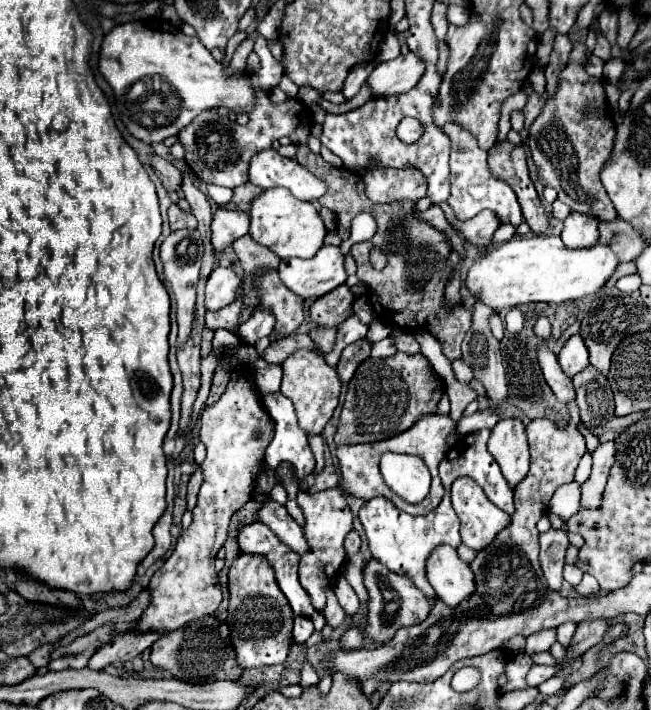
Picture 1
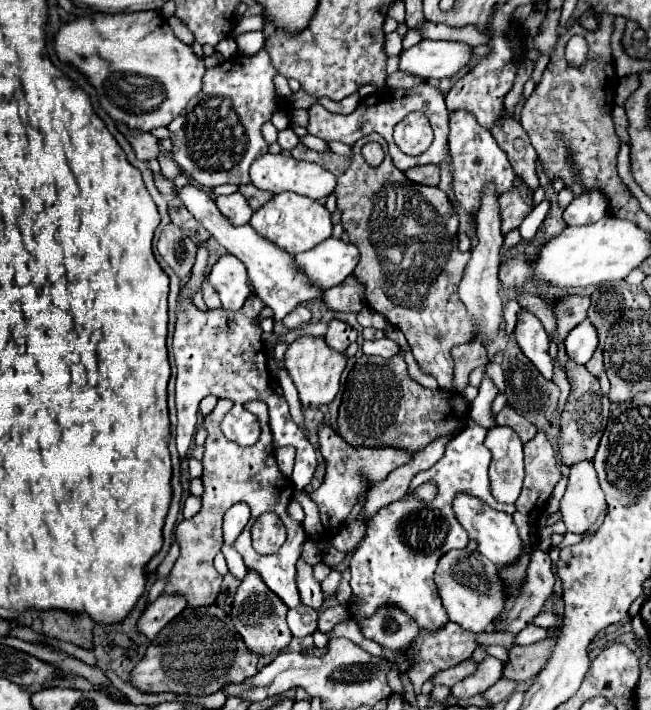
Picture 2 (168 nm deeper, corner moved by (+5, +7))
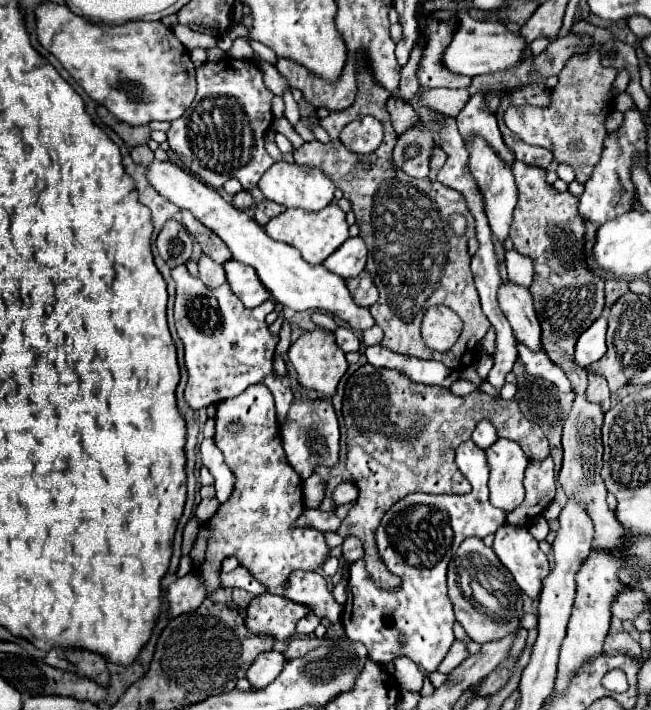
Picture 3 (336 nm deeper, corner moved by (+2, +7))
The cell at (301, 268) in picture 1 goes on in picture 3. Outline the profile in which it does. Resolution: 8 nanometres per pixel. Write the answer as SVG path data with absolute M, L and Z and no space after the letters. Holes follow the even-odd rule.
M357 236L357 238L349 238L347 242L343 242L325 262L323 266L341 276L343 280L349 280L349 278L355 278L363 272L365 268L365 262L367 262L367 246L365 242Z

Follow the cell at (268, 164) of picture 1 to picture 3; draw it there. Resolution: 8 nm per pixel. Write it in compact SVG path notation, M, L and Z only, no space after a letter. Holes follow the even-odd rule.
M279 160L259 180L259 190L263 192L265 198L269 198L269 200L273 200L277 204L283 204L285 208L321 210L327 204L331 204L333 192L335 192L335 182L325 172L321 172L319 168L301 166L301 164L295 164L295 162Z

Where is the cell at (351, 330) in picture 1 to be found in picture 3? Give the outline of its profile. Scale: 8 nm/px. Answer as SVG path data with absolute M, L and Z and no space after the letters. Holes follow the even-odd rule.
M339 326L333 334L335 334L335 338L337 338L337 346L339 346L343 352L357 352L357 350L359 350L361 342L359 342L359 336L357 336L353 330Z

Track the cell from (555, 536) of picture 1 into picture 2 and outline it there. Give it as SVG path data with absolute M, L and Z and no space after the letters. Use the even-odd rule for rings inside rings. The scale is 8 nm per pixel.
M536 548L532 552L532 562L528 564L528 572L522 588L516 592L516 600L512 608L502 614L498 624L490 626L490 632L508 632L516 636L522 628L526 628L534 616L542 610L544 602L554 592L554 574L552 562L546 552Z

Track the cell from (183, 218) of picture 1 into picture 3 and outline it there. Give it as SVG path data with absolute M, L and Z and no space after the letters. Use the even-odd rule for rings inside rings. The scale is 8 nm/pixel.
M181 210L181 222L187 228L187 232L201 244L203 254L211 256L219 264L231 260L231 252L225 246L225 242L219 236L215 236L209 228L205 228L203 224L199 224L199 220L195 220L195 216L191 216L191 212Z

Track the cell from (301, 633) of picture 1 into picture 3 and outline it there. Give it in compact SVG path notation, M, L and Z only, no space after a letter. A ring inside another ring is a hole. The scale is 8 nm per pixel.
M309 612L307 616L303 616L303 618L297 622L297 632L299 632L301 636L309 636L309 634L315 632L317 626L319 626L319 618L317 618L313 612Z

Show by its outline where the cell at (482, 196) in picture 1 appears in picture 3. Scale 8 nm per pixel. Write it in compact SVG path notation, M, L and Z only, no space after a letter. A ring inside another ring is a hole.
M477 92L473 98L469 98L469 102L465 104L465 108L459 112L457 120L457 128L459 134L463 136L465 142L469 142L473 136L481 136L485 138L485 142L507 162L513 164L515 156L511 154L511 150L505 146L501 132L497 128L497 120L495 114L491 114L483 102L483 94Z

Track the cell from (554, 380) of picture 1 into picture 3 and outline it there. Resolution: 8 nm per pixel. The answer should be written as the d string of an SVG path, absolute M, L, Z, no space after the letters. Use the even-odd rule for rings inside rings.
M503 282L503 286L499 288L499 306L507 316L519 344L527 344L527 348L543 352L539 318L533 308L533 298L529 290L513 282Z

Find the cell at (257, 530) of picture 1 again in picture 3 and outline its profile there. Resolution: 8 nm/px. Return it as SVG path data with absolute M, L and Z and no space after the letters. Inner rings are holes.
M263 384L249 386L239 396L217 404L215 424L215 444L223 452L225 464L235 476L235 488L213 518L199 526L193 550L189 554L193 572L201 576L207 596L211 596L217 592L221 560L235 556L239 564L267 588L267 592L285 596L289 574L293 570L317 570L329 558L331 548L325 542L323 532L293 526L303 512L301 476L285 458L273 395L267 392ZM233 416L241 416L243 424L243 432L235 436L227 432L227 424Z

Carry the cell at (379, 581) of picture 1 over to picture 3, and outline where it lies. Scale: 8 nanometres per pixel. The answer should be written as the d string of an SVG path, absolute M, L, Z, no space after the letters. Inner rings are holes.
M397 656L393 664L395 664L395 678L399 680L403 690L421 690L425 676L417 668L417 664L413 664L413 660L407 660L405 656Z

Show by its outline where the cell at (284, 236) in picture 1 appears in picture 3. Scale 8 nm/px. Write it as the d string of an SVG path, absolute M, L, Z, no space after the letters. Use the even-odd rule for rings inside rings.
M329 204L327 208L319 212L303 212L301 208L287 208L279 216L271 218L265 226L265 232L279 242L285 242L289 246L295 246L301 256L311 264L321 264L331 252L335 252L347 238L349 238L349 226L345 222L345 212L337 204Z

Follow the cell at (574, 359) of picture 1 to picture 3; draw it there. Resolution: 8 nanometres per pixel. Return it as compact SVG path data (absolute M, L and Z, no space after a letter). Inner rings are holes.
M601 316L579 336L575 344L575 362L579 362L583 368L597 362L607 350L605 332L607 332L607 320Z

